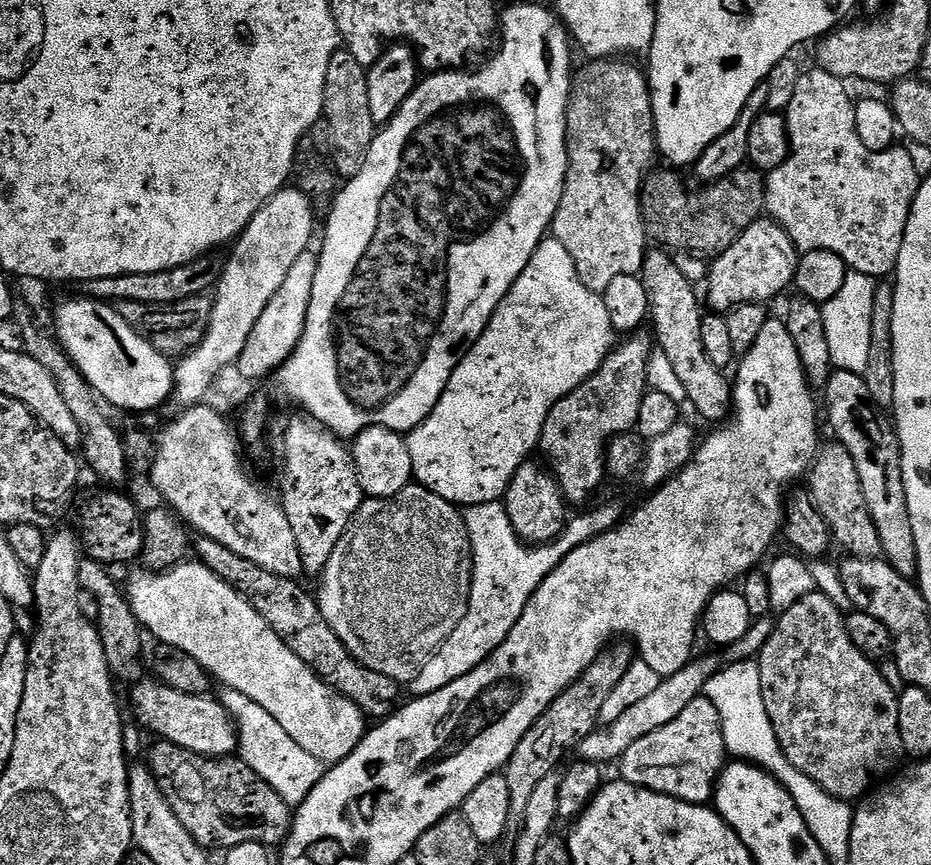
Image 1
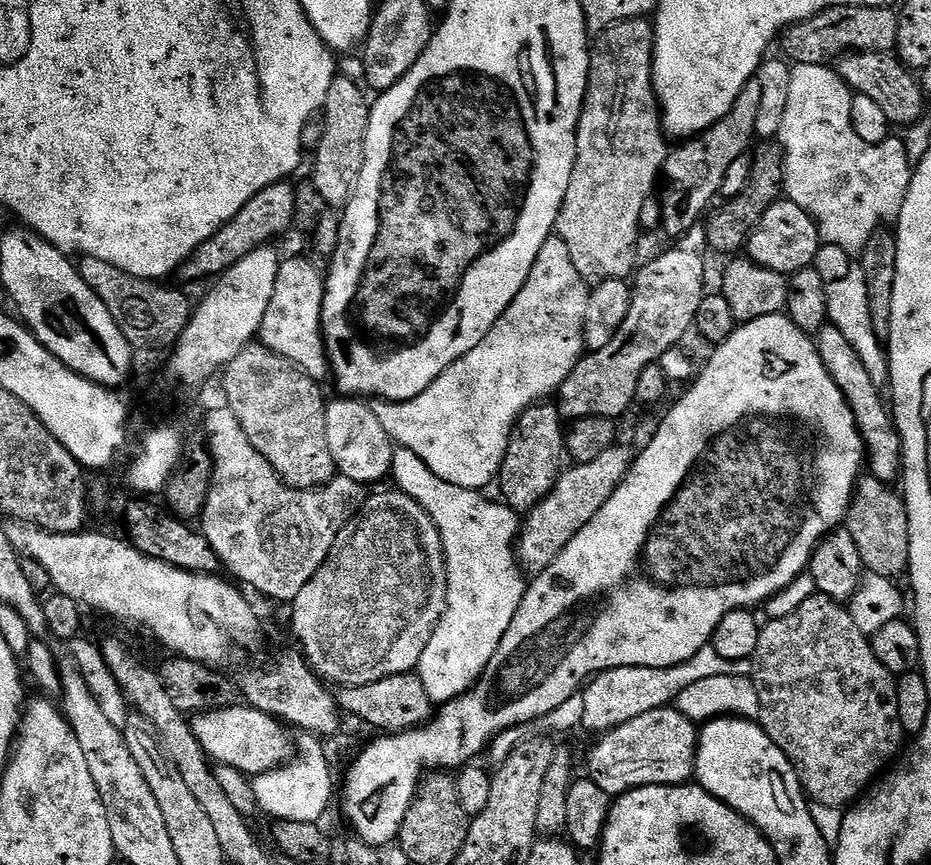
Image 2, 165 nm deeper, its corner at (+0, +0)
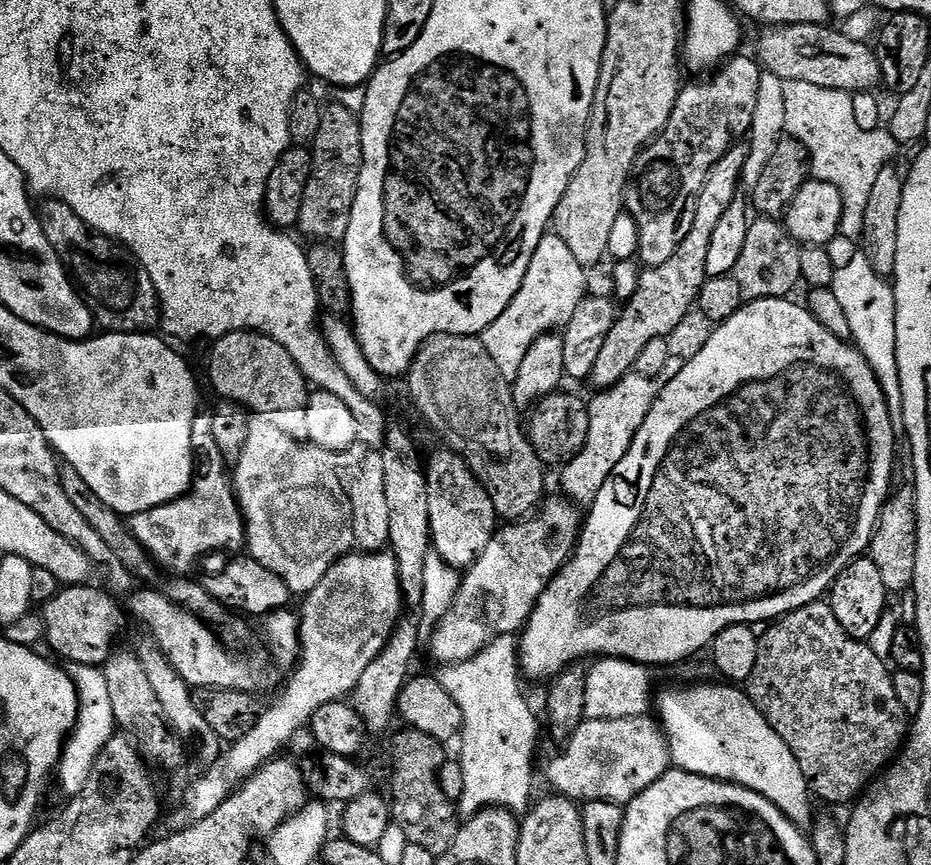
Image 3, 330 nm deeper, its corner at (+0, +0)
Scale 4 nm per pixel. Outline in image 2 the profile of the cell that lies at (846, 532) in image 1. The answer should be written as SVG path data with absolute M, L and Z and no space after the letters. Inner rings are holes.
M871 474L861 475L856 481L856 491L846 517L846 531L854 538L854 546L858 546L865 569L893 581L907 573L910 558L908 511L903 495L894 489L892 484L883 484Z

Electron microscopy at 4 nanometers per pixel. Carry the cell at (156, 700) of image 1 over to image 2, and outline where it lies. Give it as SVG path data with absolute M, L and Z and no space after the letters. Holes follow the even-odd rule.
M233 706L222 710L197 712L190 723L202 750L216 764L234 766L234 770L251 778L281 768L294 756L294 736L281 721L251 706Z

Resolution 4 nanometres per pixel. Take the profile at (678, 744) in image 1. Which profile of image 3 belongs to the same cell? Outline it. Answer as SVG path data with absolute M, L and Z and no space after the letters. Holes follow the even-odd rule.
M651 715L638 718L618 718L617 720L585 719L577 732L559 750L560 753L548 764L548 780L559 795L569 800L587 802L589 800L609 800L627 806L642 790L646 790L658 778L662 778L673 767L672 752L668 749L668 738L664 729Z

